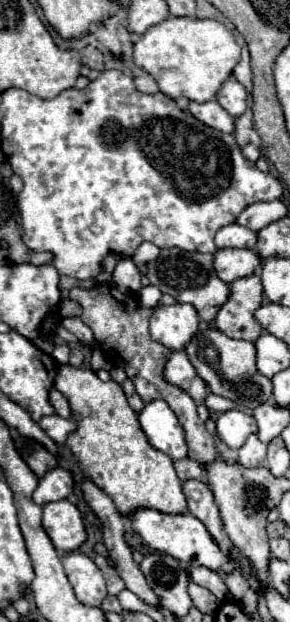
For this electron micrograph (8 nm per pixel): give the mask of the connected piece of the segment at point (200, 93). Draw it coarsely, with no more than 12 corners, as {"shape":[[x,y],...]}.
{"shape":[[168,17],[134,63],[172,99],[210,101],[240,61],[224,23]]}

